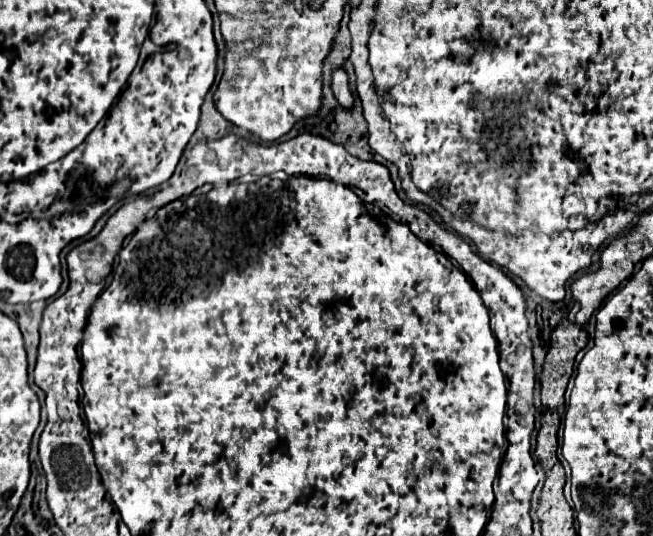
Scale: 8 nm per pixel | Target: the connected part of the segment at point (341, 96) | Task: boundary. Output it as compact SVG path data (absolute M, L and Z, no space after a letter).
M335 69L331 73L331 89L333 89L333 95L337 97L337 101L343 105L343 107L351 107L353 105L353 93L349 89L349 83L347 83L347 73L341 71L341 69Z

